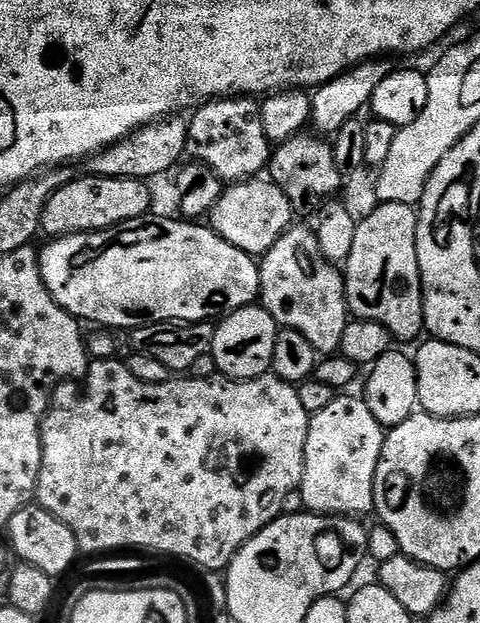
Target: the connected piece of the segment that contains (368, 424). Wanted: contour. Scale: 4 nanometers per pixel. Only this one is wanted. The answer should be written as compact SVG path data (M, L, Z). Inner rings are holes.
M337 396L329 408L310 415L311 423L305 440L305 468L298 493L303 496L303 505L312 514L332 516L363 516L375 509L375 477L377 464L381 460L381 448L385 437L385 428L369 412L366 401L359 398Z

